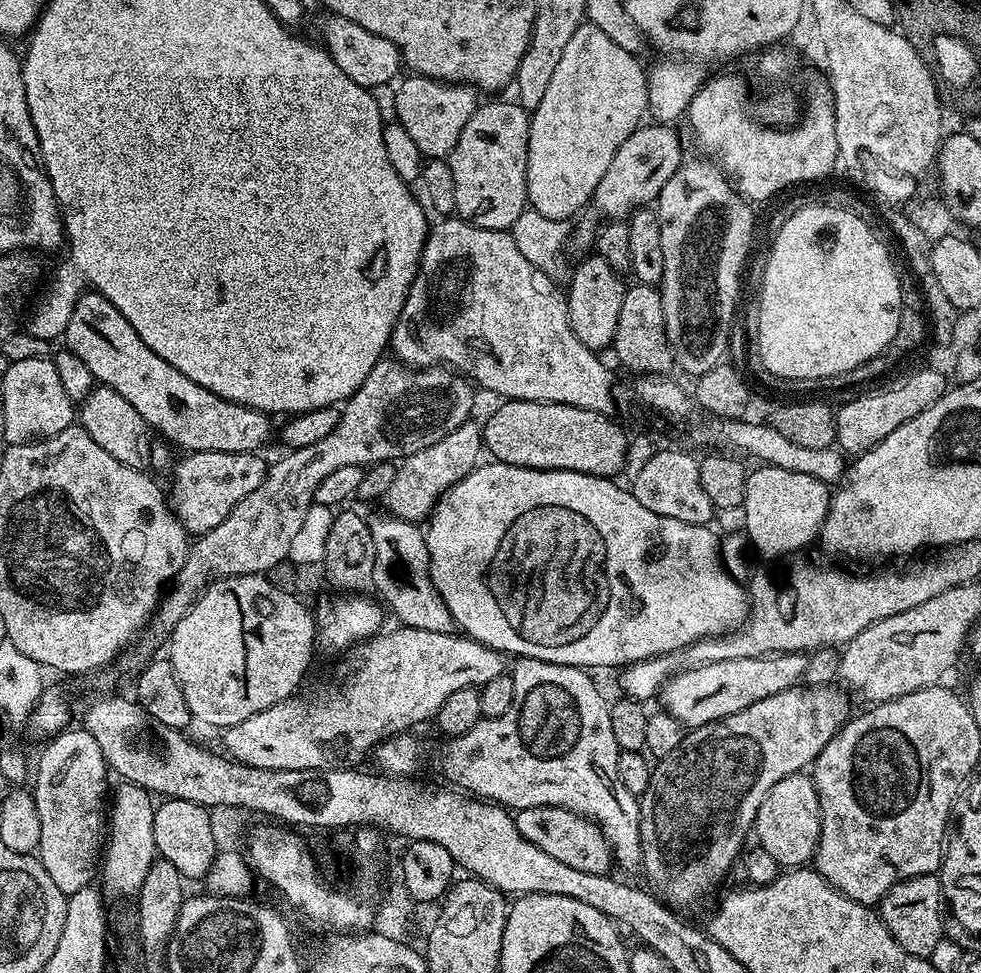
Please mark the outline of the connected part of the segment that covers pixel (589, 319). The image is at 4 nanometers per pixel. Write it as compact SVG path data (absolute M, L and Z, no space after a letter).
M599 254L588 256L576 268L568 288L566 284L566 295L568 297L568 317L570 318L570 330L587 348L599 350L612 344L614 334L618 330L618 314L622 314L622 298L626 287L625 281L620 281L621 273L613 269L606 258Z

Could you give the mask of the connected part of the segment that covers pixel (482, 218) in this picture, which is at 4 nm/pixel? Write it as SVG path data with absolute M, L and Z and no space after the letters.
M492 98L489 104L481 103L470 114L470 122L458 137L458 146L447 156L450 174L454 174L455 215L467 224L499 232L511 229L520 215L529 207L527 194L527 138L529 113L519 103L507 104Z

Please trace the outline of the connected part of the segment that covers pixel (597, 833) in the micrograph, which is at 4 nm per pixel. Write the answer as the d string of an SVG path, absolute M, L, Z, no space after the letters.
M550 806L522 808L515 817L522 838L538 846L538 850L546 850L550 858L558 858L558 862L566 862L566 866L574 866L574 870L586 870L586 874L605 874L613 867L612 848L593 820Z

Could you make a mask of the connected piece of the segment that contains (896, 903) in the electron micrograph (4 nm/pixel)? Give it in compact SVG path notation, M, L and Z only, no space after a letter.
M939 875L915 876L898 882L880 900L878 911L886 930L890 930L890 934L898 942L898 946L902 946L902 950L915 956L931 957L931 952L939 946L940 935L944 932L945 917L942 915Z

